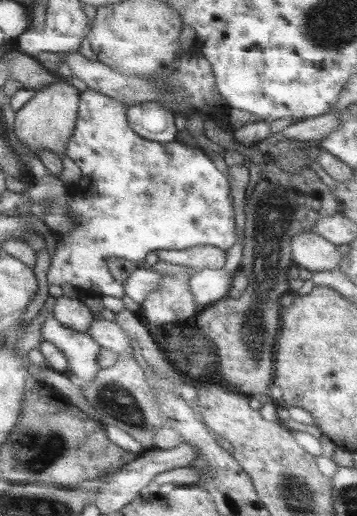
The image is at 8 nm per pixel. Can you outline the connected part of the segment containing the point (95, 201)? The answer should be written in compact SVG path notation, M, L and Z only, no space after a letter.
M89 88L83 91L81 93L79 108L77 126L74 130L73 137L70 138L67 153L69 158L81 169L81 177L78 181L78 189L76 189L78 193L70 198L70 202L68 202L68 207L74 211L76 224L72 226L72 230L57 234L57 249L50 260L51 265L47 275L47 282L49 284L58 286L70 284L70 286L73 286L76 290L91 292L94 296L99 294L101 296L111 296L120 299L124 297L124 295L127 295L125 285L119 283L113 277L109 267L109 257L124 257L132 260L132 262L138 263L146 259L150 251L156 249L178 249L178 251L180 251L200 244L210 244L228 251L228 249L232 249L232 247L236 245L236 241L238 241L238 223L236 207L234 207L232 185L230 185L229 177L224 175L224 173L216 167L216 163L208 157L208 154L206 154L201 147L188 146L178 142L178 140L160 143L144 139L144 137L138 135L137 131L134 131L133 127L130 127L128 106L109 95L104 95L101 91L94 91Z

